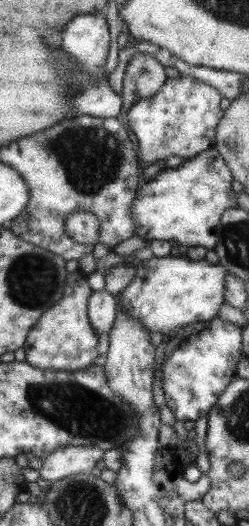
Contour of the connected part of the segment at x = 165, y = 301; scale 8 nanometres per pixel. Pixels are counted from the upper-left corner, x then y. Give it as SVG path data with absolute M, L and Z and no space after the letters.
M164 256L137 262L134 277L129 285L118 294L117 307L127 309L131 317L138 318L146 327L147 333L167 334L183 329L197 322L209 322L217 316L224 302L225 269L219 263L209 263L205 259L191 261L187 257Z

